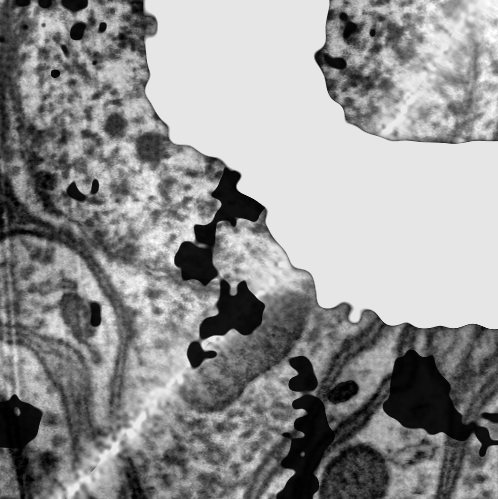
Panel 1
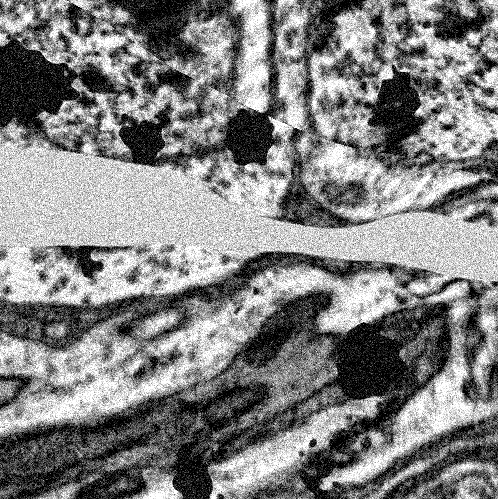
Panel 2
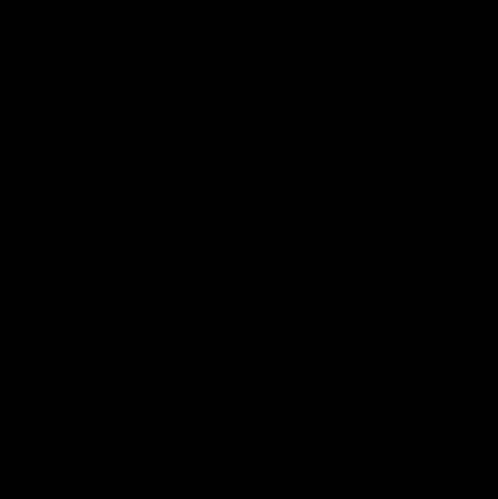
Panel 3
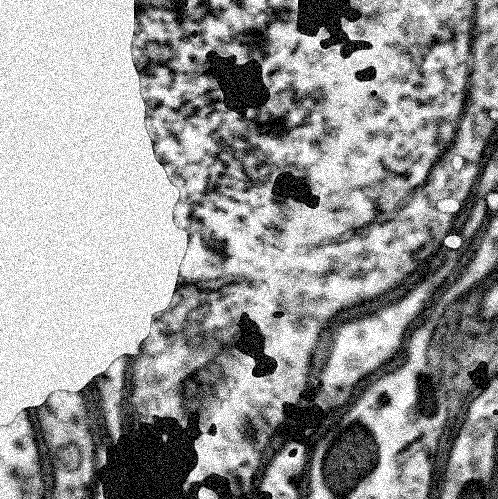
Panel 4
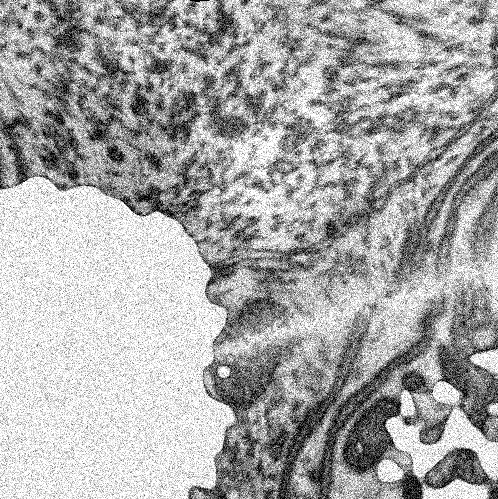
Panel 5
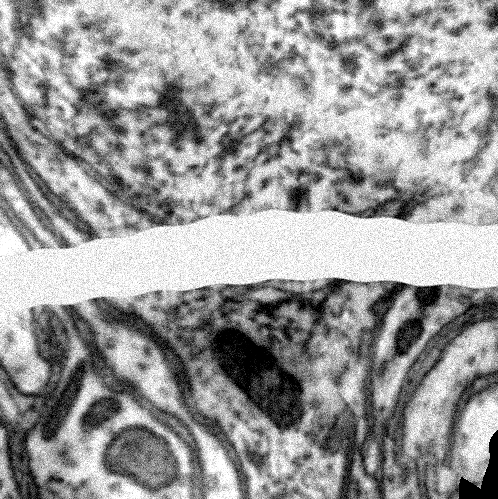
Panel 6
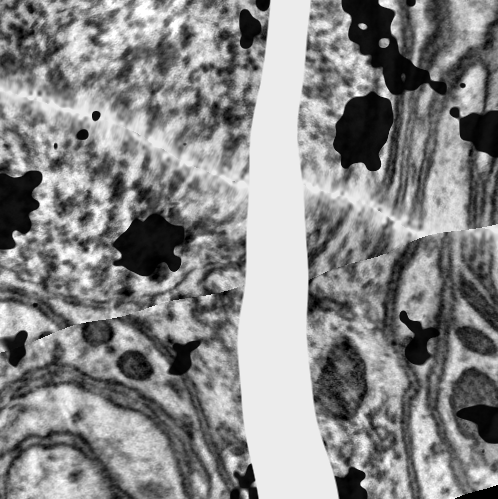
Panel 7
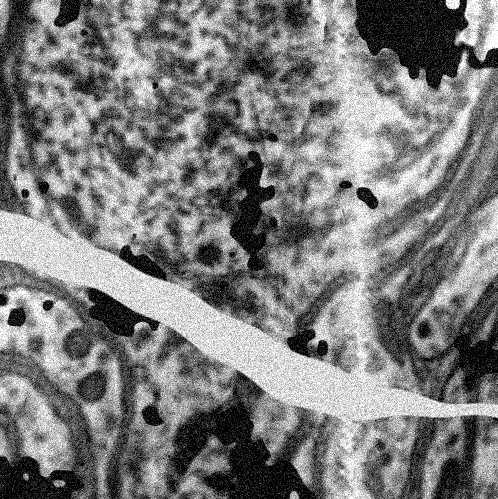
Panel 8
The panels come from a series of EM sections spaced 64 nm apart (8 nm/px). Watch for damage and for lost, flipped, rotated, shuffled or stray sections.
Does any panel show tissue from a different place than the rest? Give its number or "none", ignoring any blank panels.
2

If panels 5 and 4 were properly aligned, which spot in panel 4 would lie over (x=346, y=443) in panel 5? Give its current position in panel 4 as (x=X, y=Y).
(x=323, y=455)

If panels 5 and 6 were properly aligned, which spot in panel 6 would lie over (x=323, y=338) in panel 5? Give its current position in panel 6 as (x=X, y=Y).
(x=202, y=370)

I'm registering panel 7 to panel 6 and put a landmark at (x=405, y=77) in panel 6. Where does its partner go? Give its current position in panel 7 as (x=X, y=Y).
(x=39, y=155)

